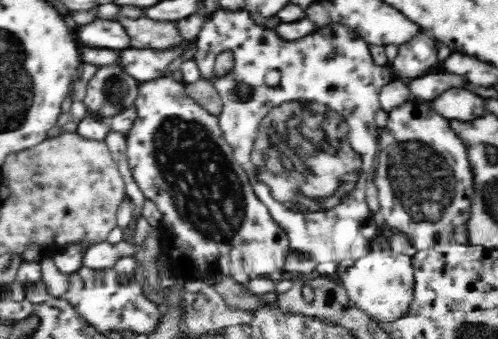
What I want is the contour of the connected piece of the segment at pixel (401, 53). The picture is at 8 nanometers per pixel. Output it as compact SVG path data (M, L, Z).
M424 32L416 34L406 44L398 45L398 54L389 62L389 66L406 78L418 78L430 74L432 68L438 66L436 40L426 36Z

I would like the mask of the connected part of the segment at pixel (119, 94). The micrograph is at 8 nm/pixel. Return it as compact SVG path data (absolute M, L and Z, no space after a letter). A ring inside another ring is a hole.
M120 64L97 67L86 88L83 102L106 119L132 107L139 95L139 82Z

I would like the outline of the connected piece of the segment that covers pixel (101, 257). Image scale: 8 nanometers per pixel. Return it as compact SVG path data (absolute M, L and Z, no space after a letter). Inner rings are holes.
M125 240L114 244L108 241L93 244L86 247L86 252L82 256L82 267L90 268L91 270L113 268L116 258L130 256L131 252L138 255L142 252L141 250L140 245L130 246Z

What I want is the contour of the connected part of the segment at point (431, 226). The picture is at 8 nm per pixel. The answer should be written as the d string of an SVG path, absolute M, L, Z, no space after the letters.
M410 100L391 110L385 127L380 130L382 132L378 136L378 142L382 152L378 154L380 164L374 184L380 202L379 212L385 218L385 223L407 236L410 252L432 248L438 242L468 244L466 222L470 220L476 182L466 145L454 132L450 121L430 108L430 102Z

